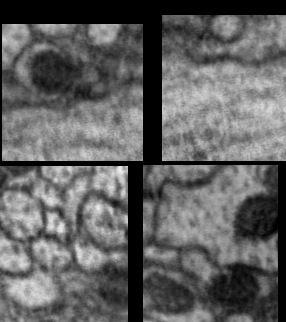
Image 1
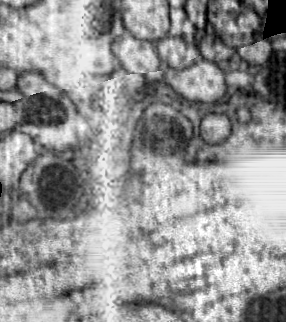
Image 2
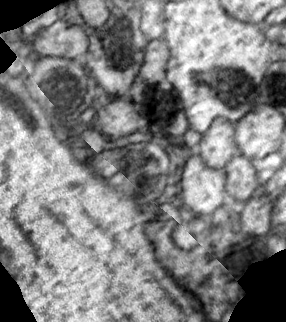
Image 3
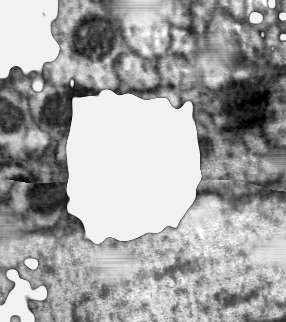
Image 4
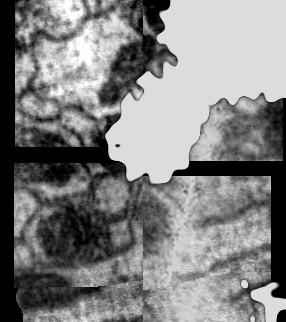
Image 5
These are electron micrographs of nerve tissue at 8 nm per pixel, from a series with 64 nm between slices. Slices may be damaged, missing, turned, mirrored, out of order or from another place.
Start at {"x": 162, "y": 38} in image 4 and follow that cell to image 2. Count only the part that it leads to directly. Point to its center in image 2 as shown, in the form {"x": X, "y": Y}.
{"x": 146, "y": 15}

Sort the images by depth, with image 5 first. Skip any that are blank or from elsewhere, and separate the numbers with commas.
5, 3, 2, 1, 4

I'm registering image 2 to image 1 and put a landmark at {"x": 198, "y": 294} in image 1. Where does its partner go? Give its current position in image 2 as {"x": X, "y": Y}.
{"x": 70, "y": 106}

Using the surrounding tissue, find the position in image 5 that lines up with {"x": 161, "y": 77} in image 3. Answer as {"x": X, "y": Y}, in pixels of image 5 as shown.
{"x": 94, "y": 123}

